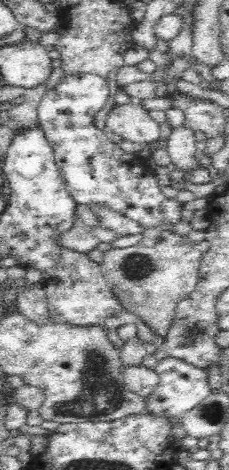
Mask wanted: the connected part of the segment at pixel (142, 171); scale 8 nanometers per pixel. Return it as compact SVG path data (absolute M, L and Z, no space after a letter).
M66 74L52 90L46 90L41 97L37 110L41 133L53 148L54 160L66 184L67 192L79 205L121 214L145 228L170 222L175 224L181 220L180 202L167 198L161 192L161 185L155 177L155 172L147 164L148 159L141 158L139 153L125 152L121 144L111 141L105 131L94 123L96 115L106 106L110 94L111 89L108 87L107 80L100 75Z

